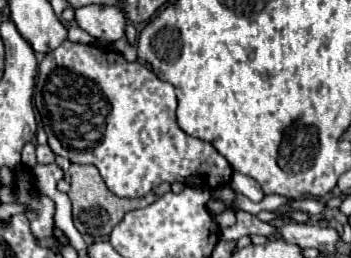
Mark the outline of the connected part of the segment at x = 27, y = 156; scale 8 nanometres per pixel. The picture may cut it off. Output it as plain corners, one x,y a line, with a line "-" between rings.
32,142
24,146
21,153
21,161
30,168
33,168
37,164
36,147

